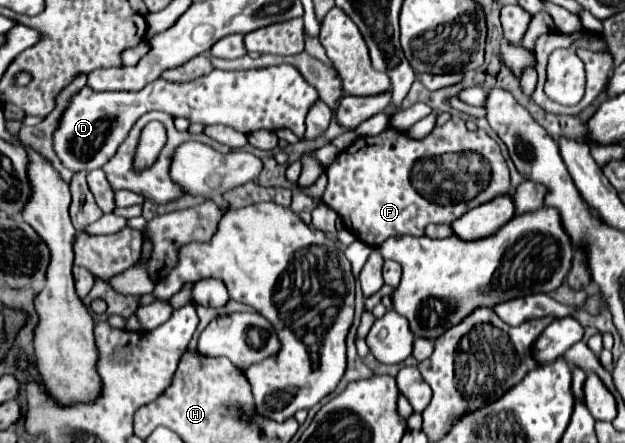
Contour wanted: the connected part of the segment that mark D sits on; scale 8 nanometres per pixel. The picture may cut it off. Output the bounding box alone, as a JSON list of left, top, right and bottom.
[53,64,317,172]

